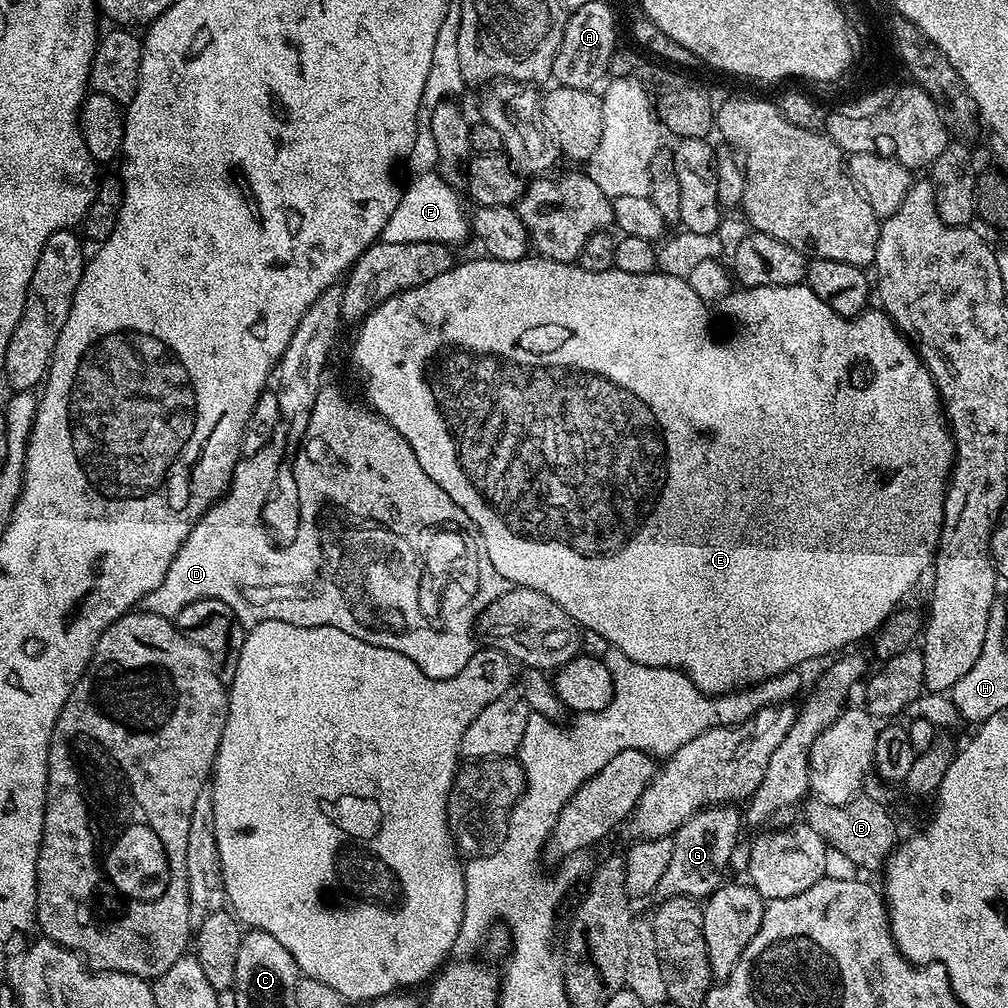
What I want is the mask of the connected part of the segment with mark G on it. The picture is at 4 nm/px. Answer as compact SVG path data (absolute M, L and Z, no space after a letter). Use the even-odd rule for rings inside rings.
M735 803L714 804L710 808L701 808L677 832L672 833L672 853L670 866L666 874L658 881L655 895L660 898L670 896L691 896L707 898L714 889L719 888L725 879L724 871L732 860L732 851L736 848L736 839L742 829L742 812Z

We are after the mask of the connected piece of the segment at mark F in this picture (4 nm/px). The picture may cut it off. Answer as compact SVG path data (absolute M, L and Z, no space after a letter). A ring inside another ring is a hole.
M430 138L419 141L416 161L412 168L416 173L409 184L403 185L400 201L390 214L390 222L386 222L384 235L386 242L438 242L449 246L457 246L470 236L470 220L460 209L460 200L456 197L457 189L440 179L439 171L434 168L434 142Z

